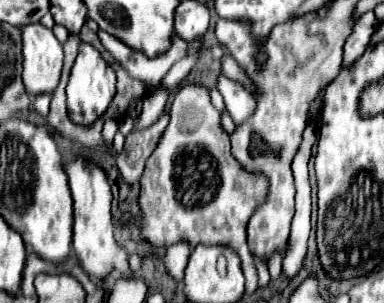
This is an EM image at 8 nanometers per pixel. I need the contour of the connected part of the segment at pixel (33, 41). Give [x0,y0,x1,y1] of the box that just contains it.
[22,23,62,97]

